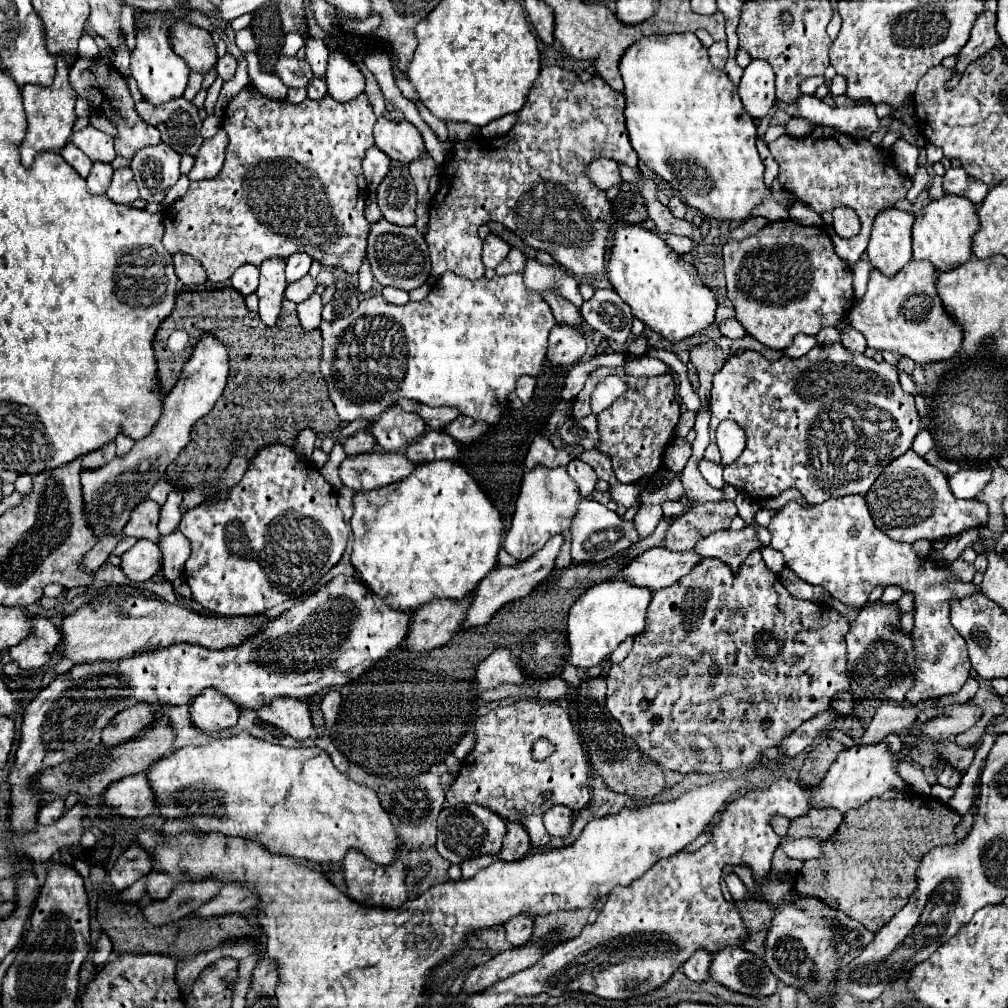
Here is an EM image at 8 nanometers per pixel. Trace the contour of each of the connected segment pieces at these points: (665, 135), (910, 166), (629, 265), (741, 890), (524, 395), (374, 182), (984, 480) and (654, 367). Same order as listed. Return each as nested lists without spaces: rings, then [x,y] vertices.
[[[660,34],[660,36],[650,36],[650,38],[642,38],[638,42],[634,42],[632,46],[626,48],[626,52],[620,58],[620,74],[624,78],[624,98],[626,98],[626,108],[624,108],[624,118],[626,118],[626,130],[632,142],[632,148],[636,150],[640,162],[644,162],[652,172],[656,172],[660,178],[664,178],[674,190],[680,192],[682,200],[690,206],[694,206],[700,214],[714,218],[714,220],[746,220],[752,214],[752,208],[758,206],[762,202],[762,198],[768,194],[766,186],[764,186],[764,164],[758,156],[758,148],[756,148],[756,138],[758,138],[758,130],[756,130],[756,120],[744,110],[740,98],[738,98],[738,90],[732,84],[732,80],[726,76],[724,70],[716,70],[710,64],[710,58],[706,54],[706,48],[702,46],[702,42],[692,34]]]
[[[904,138],[896,140],[892,144],[892,150],[890,150],[890,158],[892,162],[896,164],[896,168],[902,168],[904,176],[914,176],[918,167],[918,155],[919,149],[916,146],[912,146],[910,142],[906,142]]]
[[[620,224],[614,232],[614,240],[612,240],[612,250],[610,250],[610,260],[608,260],[608,268],[606,268],[606,276],[612,284],[612,288],[618,292],[618,296],[630,304],[632,314],[642,320],[648,328],[656,330],[658,334],[662,334],[666,340],[684,340],[704,328],[708,328],[714,322],[714,314],[716,314],[716,298],[712,294],[710,288],[706,288],[700,278],[698,272],[692,264],[684,262],[658,234],[638,226],[638,224]]]
[[[730,874],[730,876],[726,878],[726,882],[728,882],[728,886],[730,886],[730,892],[732,892],[734,900],[742,900],[742,898],[746,896],[746,888],[744,888],[742,880],[740,880],[736,874]]]
[[[522,376],[516,384],[516,396],[522,400],[522,402],[528,402],[532,398],[532,392],[534,392],[534,386],[536,386],[536,378],[532,376]]]
[[[376,146],[368,148],[368,152],[362,160],[362,170],[364,170],[364,176],[366,176],[366,182],[368,182],[370,190],[378,188],[378,184],[388,174],[388,168],[390,168],[388,156],[384,156],[384,152],[380,152]]]
[[[960,468],[954,476],[948,478],[948,486],[954,496],[960,500],[974,500],[990,480],[988,468]]]
[[[634,358],[634,360],[628,360],[624,364],[624,368],[628,370],[628,374],[632,376],[658,376],[658,374],[668,374],[672,372],[668,368],[668,364],[664,364],[662,360],[656,360],[656,358]]]

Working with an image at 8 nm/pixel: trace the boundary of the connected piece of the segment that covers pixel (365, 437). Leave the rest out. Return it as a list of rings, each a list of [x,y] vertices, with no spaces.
[[[366,428],[366,430],[360,430],[360,432],[352,434],[352,436],[348,436],[342,446],[344,446],[346,456],[356,456],[356,454],[372,452],[372,446],[374,446],[374,444],[376,444],[376,440],[374,440],[374,436],[370,434],[370,430]]]

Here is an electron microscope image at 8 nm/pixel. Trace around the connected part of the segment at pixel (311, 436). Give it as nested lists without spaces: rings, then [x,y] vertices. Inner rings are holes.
[[[310,430],[300,432],[298,438],[294,440],[294,446],[292,446],[292,448],[298,450],[298,456],[310,458],[310,454],[312,454],[312,450],[314,450],[314,440],[316,440],[316,434],[314,434],[314,432],[310,432]]]

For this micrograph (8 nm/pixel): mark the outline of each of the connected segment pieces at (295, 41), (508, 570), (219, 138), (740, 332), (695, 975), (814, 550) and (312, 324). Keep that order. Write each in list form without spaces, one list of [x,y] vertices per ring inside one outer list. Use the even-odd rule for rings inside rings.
[[[290,32],[282,46],[282,56],[296,56],[300,46],[304,46],[304,38],[298,32]]]
[[[552,536],[544,548],[540,552],[536,552],[530,560],[526,562],[518,562],[518,566],[496,566],[492,570],[492,574],[488,578],[482,580],[482,584],[478,586],[478,590],[474,592],[472,596],[472,604],[466,612],[466,618],[464,622],[460,624],[460,628],[474,628],[474,626],[482,626],[486,624],[494,614],[496,610],[500,610],[504,604],[512,602],[512,600],[518,600],[518,598],[524,598],[530,594],[530,590],[542,582],[550,572],[552,572],[552,566],[554,566],[554,560],[556,560],[556,554],[562,546],[562,536]]]
[[[218,130],[218,134],[214,138],[204,140],[204,144],[200,146],[200,152],[194,160],[194,168],[190,170],[188,178],[190,180],[214,178],[224,164],[226,146],[228,146],[228,134],[224,130]]]
[[[726,320],[726,324],[718,324],[718,330],[722,336],[726,334],[726,338],[744,338],[746,336],[744,328],[736,320]]]
[[[698,952],[696,956],[692,956],[692,960],[688,960],[688,964],[684,964],[684,974],[692,980],[692,982],[706,982],[710,978],[710,962],[712,962],[712,956],[708,956],[706,952]]]
[[[848,494],[842,498],[832,498],[816,506],[802,506],[800,502],[788,502],[784,508],[780,508],[772,522],[768,524],[768,532],[772,534],[772,548],[782,552],[786,566],[804,582],[822,586],[828,590],[834,598],[838,598],[844,604],[862,608],[868,602],[870,592],[876,586],[898,586],[902,592],[910,592],[914,596],[914,628],[912,628],[912,644],[916,652],[916,668],[914,668],[914,686],[906,692],[906,698],[910,704],[918,704],[922,700],[936,700],[942,696],[956,694],[964,682],[968,680],[970,672],[970,660],[966,642],[960,636],[956,628],[952,628],[950,622],[950,602],[960,600],[964,596],[972,596],[974,592],[980,592],[980,588],[972,582],[958,580],[950,570],[948,564],[936,562],[930,556],[918,556],[912,548],[912,544],[896,542],[890,536],[886,536],[882,530],[876,528],[872,522],[872,516],[868,512],[866,500],[860,494]]]
[[[312,294],[308,300],[298,304],[298,320],[306,332],[320,328],[320,314],[322,314],[322,300],[318,294]]]

